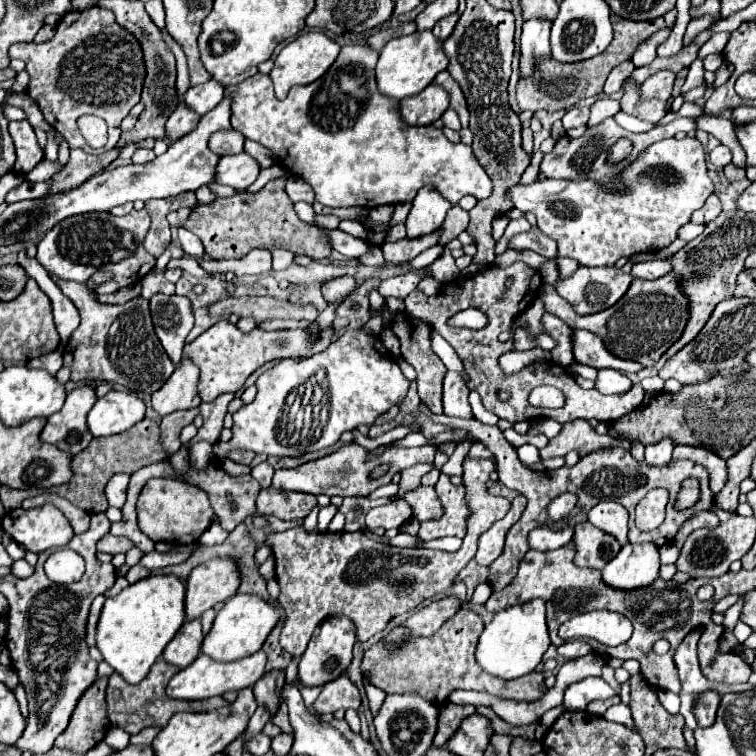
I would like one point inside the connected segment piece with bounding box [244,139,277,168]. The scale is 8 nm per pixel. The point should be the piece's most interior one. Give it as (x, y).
(264, 156)

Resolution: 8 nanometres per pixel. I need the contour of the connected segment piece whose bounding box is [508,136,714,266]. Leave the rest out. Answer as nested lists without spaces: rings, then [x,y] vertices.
[[[688,136],[682,138],[682,140],[678,140],[678,138],[668,138],[668,140],[660,140],[660,142],[652,144],[652,146],[648,146],[626,170],[620,172],[620,174],[622,174],[622,180],[624,180],[624,184],[626,184],[626,190],[624,190],[624,192],[614,192],[614,190],[608,192],[606,188],[602,188],[602,186],[600,186],[598,182],[594,182],[594,180],[548,180],[548,178],[542,178],[542,180],[530,184],[530,186],[520,186],[520,184],[518,184],[518,186],[510,188],[508,196],[512,198],[512,202],[514,202],[514,206],[516,206],[518,210],[532,212],[532,214],[538,218],[538,228],[540,228],[546,236],[550,236],[550,238],[554,238],[554,240],[558,242],[558,254],[560,254],[560,256],[576,258],[582,266],[614,266],[622,256],[630,258],[630,256],[640,254],[640,252],[658,252],[658,250],[670,246],[670,244],[678,238],[678,230],[680,230],[684,224],[690,222],[692,212],[698,210],[698,208],[702,208],[704,202],[706,202],[706,198],[714,192],[712,180],[710,180],[710,176],[708,176],[708,172],[706,172],[706,158],[704,158],[704,156],[706,156],[706,154],[704,154],[704,148],[702,148],[702,144],[700,144],[696,138],[688,138]]]

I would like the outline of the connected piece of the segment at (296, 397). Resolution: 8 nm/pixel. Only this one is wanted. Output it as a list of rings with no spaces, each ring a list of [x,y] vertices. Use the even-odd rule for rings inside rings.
[[[364,328],[346,330],[334,344],[330,344],[324,352],[314,354],[306,360],[280,360],[274,368],[266,370],[258,382],[258,394],[252,404],[242,406],[234,414],[234,436],[226,444],[214,444],[214,454],[224,458],[228,450],[242,448],[252,450],[256,454],[266,456],[302,456],[306,452],[322,450],[340,440],[340,434],[346,430],[354,430],[360,424],[372,426],[376,416],[388,412],[394,404],[402,402],[408,392],[408,380],[404,378],[402,370],[398,368],[396,360],[390,352],[380,344],[380,336],[366,334]]]

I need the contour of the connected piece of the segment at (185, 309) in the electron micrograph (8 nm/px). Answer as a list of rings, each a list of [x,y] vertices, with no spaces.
[[[156,294],[150,298],[150,312],[152,312],[156,336],[160,338],[174,366],[178,366],[182,360],[186,336],[194,326],[190,300],[186,296],[176,296],[176,294],[174,296]]]

